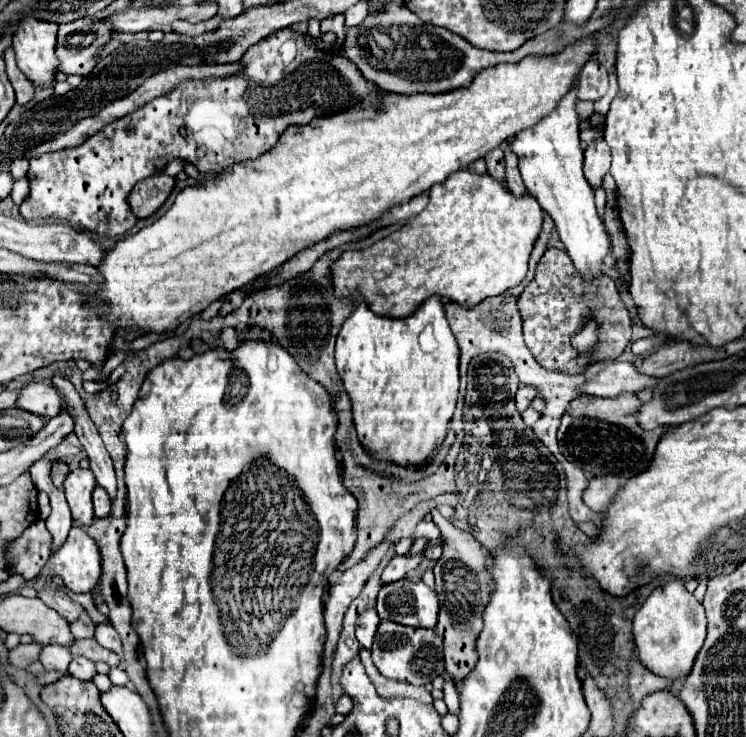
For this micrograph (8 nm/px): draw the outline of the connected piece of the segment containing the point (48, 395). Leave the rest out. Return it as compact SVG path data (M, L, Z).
M32 380L32 382L22 384L16 406L32 414L52 418L62 410L62 396L60 392L56 392L54 386Z

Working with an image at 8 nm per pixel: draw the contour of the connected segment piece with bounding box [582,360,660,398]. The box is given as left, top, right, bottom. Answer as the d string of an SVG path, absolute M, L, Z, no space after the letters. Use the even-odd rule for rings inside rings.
M614 360L604 370L600 370L596 376L586 380L582 392L592 396L608 396L616 398L622 392L640 392L646 388L656 388L660 384L660 378L640 374L634 362L622 362Z

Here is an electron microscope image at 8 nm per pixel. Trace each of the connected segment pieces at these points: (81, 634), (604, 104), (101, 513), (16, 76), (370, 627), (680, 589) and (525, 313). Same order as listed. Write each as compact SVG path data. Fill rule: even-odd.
M88 614L80 616L80 620L76 620L74 624L70 624L70 628L72 628L72 634L74 634L76 640L80 640L80 638L94 638L94 632L96 632L96 626L90 620Z
M610 72L610 88L608 88L608 92L606 92L606 96L604 96L604 98L600 98L598 102L594 102L594 104L596 104L596 112L606 114L606 112L608 112L608 108L610 108L610 102L612 102L612 100L614 100L614 96L616 96L616 92L618 92L616 74L614 74L614 72Z
M96 486L92 498L94 498L94 514L96 514L96 518L106 518L110 514L110 506L112 504L110 504L108 494L104 492L104 488Z
M6 48L4 54L2 54L4 62L6 62L6 74L16 90L16 102L18 104L26 104L32 96L34 96L34 86L32 82L20 72L20 68L16 66L16 60L14 60L14 50L12 48Z
M372 608L372 610L368 610L368 612L364 612L360 618L358 618L358 626L356 626L356 636L358 636L358 642L364 646L364 648L370 648L372 646L372 638L374 638L376 634L376 628L378 628L378 622L380 622L380 618L378 618L378 614L376 614L376 610Z
M662 576L662 586L652 590L640 610L634 614L634 644L642 664L666 678L684 678L692 670L692 660L702 648L706 638L706 616L702 604L692 592L686 590L684 580L678 576Z
M548 248L536 268L534 280L524 288L518 298L518 310L524 320L524 342L532 356L550 370L564 370L568 374L582 372L590 362L614 360L624 348L630 344L632 336L632 320L628 316L628 308L620 298L620 290L610 276L600 276L588 284L572 266L566 250ZM588 316L596 318L602 324L600 330L600 352L596 356L580 356L570 346L570 334L588 320Z

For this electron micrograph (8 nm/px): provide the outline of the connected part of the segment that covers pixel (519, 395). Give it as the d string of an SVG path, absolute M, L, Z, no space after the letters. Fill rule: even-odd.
M520 386L516 392L516 408L520 412L524 412L530 406L530 402L534 400L536 392L538 392L538 388L534 388L534 386Z

